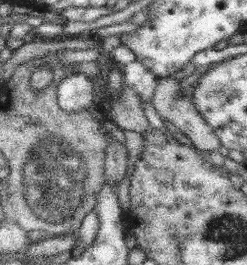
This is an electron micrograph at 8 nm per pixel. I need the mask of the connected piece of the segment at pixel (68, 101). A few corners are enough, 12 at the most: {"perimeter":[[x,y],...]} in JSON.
{"perimeter":[[85,74],[60,82],[58,103],[67,112],[93,106],[95,86]]}

